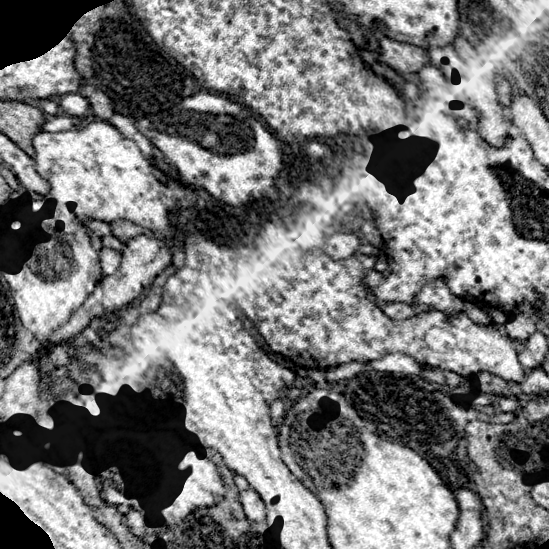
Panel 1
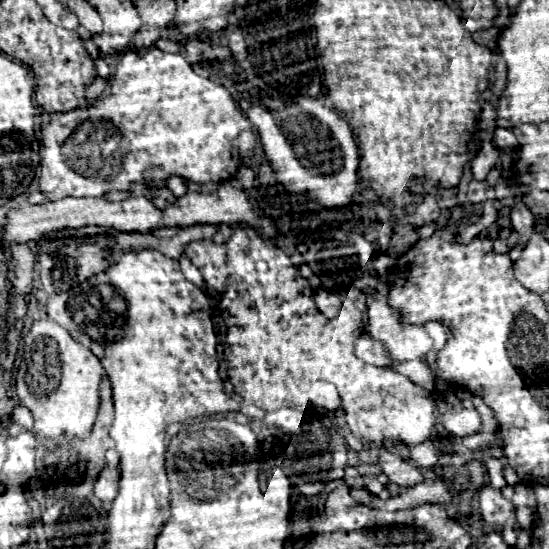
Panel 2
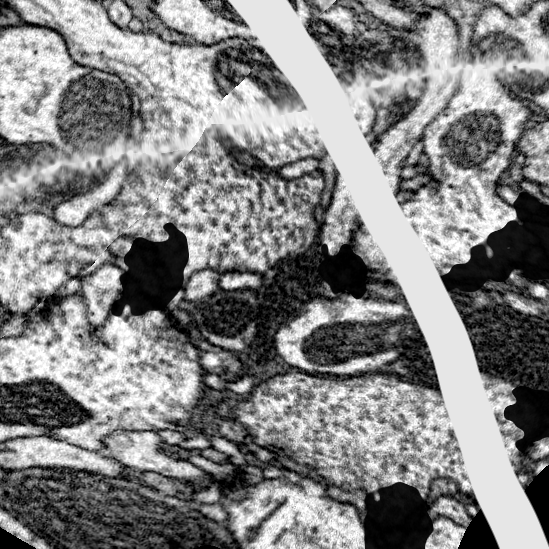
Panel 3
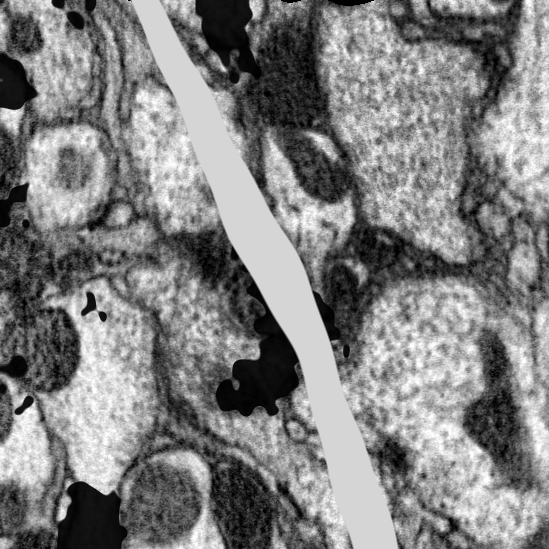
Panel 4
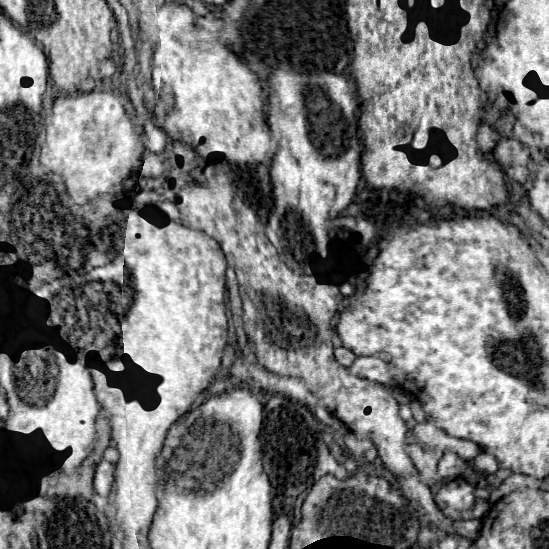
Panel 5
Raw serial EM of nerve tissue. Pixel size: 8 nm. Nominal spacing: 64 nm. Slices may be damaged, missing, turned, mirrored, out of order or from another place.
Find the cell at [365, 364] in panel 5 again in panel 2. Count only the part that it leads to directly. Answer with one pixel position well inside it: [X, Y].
[407, 341]

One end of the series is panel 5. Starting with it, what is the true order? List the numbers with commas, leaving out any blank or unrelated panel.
5, 4, 1, 3, 2

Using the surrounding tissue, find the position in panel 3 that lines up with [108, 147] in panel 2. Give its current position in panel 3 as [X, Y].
[465, 152]

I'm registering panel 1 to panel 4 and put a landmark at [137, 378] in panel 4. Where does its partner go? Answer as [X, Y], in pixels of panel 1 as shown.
[238, 353]

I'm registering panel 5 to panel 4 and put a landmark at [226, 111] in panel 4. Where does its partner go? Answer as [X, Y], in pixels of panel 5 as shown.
[223, 42]

